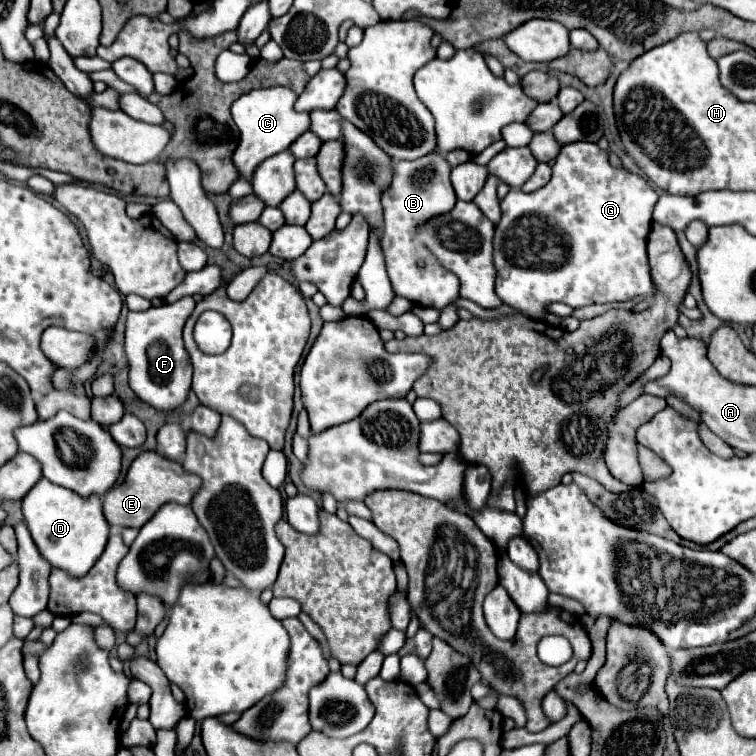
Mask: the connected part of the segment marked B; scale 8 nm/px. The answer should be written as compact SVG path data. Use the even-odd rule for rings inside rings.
M432 152L424 158L412 162L398 162L394 166L394 178L386 192L382 194L384 206L384 236L382 236L382 250L386 256L388 276L392 288L398 296L404 296L422 308L446 308L450 302L460 298L460 280L456 274L442 268L436 256L418 242L416 234L422 224L438 214L446 214L458 202L454 188L450 184L450 164L440 152ZM418 260L424 260L426 266L418 268Z

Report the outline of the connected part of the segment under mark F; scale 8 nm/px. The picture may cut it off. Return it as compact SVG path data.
M182 298L174 304L152 306L144 312L128 312L126 322L126 356L130 364L128 384L132 392L154 406L156 410L174 410L180 406L190 392L192 364L182 342L182 328L192 314L194 298Z

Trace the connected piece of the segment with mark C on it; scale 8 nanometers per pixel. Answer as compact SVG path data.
M270 86L252 90L232 104L232 118L240 128L240 142L234 152L234 164L242 178L250 180L260 162L286 150L300 134L310 128L310 112L294 110L296 98L298 94L286 86Z

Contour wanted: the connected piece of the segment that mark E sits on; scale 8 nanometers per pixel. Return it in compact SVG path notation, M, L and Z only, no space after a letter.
M146 450L132 462L126 480L104 496L104 516L112 526L118 524L128 528L140 528L148 522L148 518L158 512L160 506L168 502L190 504L200 486L202 480L198 478L198 474L188 474L180 462L172 462L170 458L164 458L154 450Z

